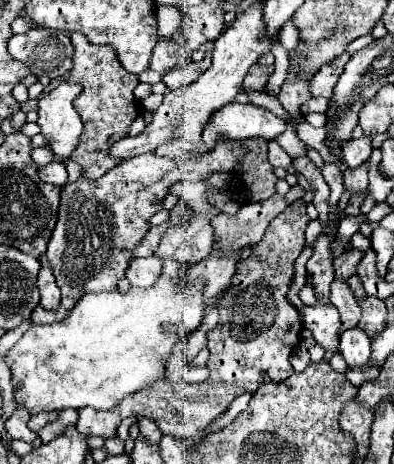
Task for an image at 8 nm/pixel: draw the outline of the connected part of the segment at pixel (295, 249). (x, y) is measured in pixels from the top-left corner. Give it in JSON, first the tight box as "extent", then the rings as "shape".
{"extent":[77,199,309,439],"shape":[[[299,199],[271,221],[261,243],[253,245],[253,253],[237,263],[237,273],[231,281],[231,287],[219,301],[219,323],[211,333],[207,333],[209,377],[203,383],[196,386],[171,383],[167,377],[161,377],[161,381],[155,381],[149,385],[149,389],[143,389],[137,395],[133,393],[133,397],[125,397],[109,411],[89,407],[79,409],[77,431],[87,437],[99,435],[103,439],[111,439],[117,435],[117,425],[125,417],[139,415],[155,421],[163,433],[179,439],[203,437],[211,423],[227,411],[235,397],[257,391],[265,377],[271,381],[287,379],[293,373],[289,357],[297,347],[299,333],[303,329],[299,311],[289,303],[287,291],[295,275],[293,265],[305,249],[307,225],[309,217],[305,203]]]}

